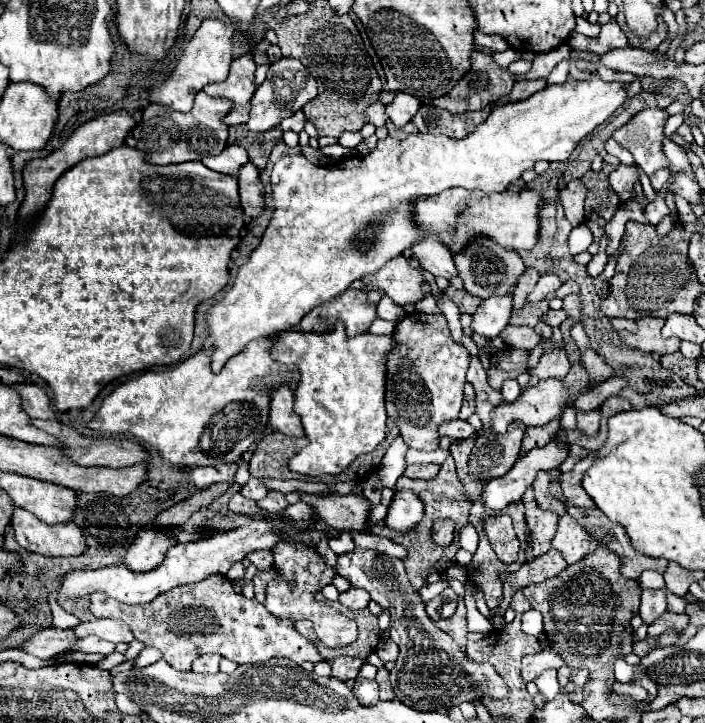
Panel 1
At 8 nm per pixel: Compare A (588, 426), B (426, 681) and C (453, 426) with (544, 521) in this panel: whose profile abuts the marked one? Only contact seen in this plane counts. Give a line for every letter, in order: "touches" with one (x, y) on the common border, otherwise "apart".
A: apart
B: apart
C: apart

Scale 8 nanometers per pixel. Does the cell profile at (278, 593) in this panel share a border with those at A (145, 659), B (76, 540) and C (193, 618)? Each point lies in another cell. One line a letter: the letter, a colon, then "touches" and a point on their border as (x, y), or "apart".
A: apart
B: apart
C: touches (274, 615)

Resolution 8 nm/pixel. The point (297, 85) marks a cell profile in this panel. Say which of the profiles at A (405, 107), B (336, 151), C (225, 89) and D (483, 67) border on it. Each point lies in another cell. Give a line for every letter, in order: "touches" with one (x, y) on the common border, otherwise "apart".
A: apart
B: apart
C: touches (250, 105)
D: apart

